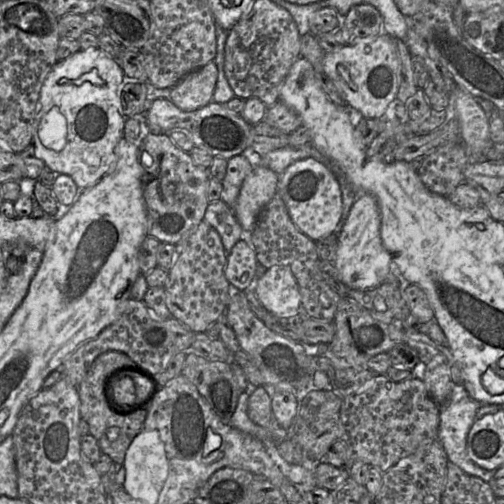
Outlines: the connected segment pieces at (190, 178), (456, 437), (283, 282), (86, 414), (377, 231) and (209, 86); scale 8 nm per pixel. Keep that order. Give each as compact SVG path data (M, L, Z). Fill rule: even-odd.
M145 121L144 133L139 138L137 160L142 167L148 235L159 242L176 245L204 219L209 205L208 171L197 166L190 154L181 150L167 134L151 132Z
M455 384L448 402L440 404L437 439L443 445L448 461L465 473L489 482L495 470L479 467L467 453L468 434L481 406L481 403L470 397L463 384Z
M288 267L267 269L252 289L263 307L276 316L292 317L302 312L299 287Z
M107 351L100 354L84 379L78 386L80 401L80 416L89 425L89 433L98 442L101 454L107 454L114 463L123 466L126 452L136 435L143 430L147 409L141 409L131 414L121 414L109 407L105 394L104 382L106 377L114 369L123 365L136 365L126 354L119 351Z
M369 193L356 196L349 215L338 234L333 264L340 280L352 289L367 290L382 284L393 269L393 261L381 239L381 210L377 199Z
M209 62L174 85L169 100L183 111L198 110L213 101L217 79L217 65L215 62Z

